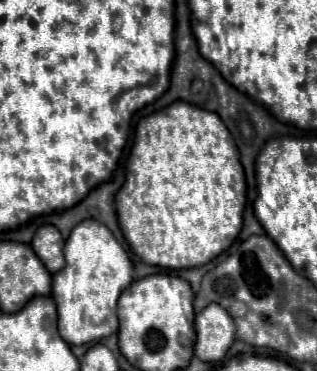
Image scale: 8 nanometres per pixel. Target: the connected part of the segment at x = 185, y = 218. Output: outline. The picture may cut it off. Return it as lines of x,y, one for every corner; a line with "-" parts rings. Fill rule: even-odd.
175,101
163,111
139,121
135,145
127,163
125,185
115,197
115,209
127,243
147,265
191,269
213,261
237,239
243,225
245,201
245,173
239,151
229,141
229,131
217,113
185,101

